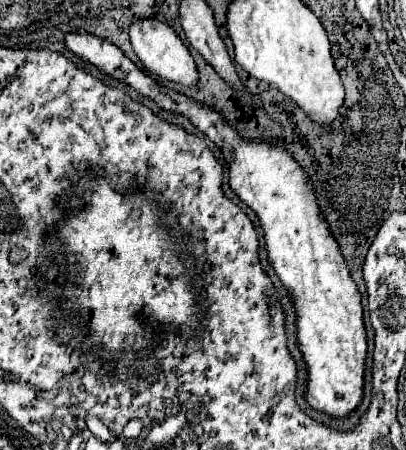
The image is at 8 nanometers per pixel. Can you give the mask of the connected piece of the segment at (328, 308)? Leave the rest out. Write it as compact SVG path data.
M68 33L66 35L66 47L78 55L80 59L92 63L102 73L110 75L116 81L124 81L126 85L134 87L140 95L150 97L160 109L184 115L194 127L198 127L212 143L216 143L218 149L222 149L222 155L228 163L228 185L230 189L240 197L242 203L246 203L260 219L262 231L264 231L264 245L268 251L268 261L278 279L282 281L284 289L288 291L294 311L296 311L296 339L302 353L302 359L306 363L308 381L306 381L306 403L330 417L342 419L348 417L360 403L362 403L362 391L364 391L364 363L366 363L366 329L362 321L362 305L360 305L360 293L356 289L356 283L350 279L348 267L344 263L344 257L330 235L330 229L326 221L322 219L316 195L310 189L306 173L300 169L300 165L286 153L286 149L280 143L264 143L264 141L244 141L238 137L238 131L224 123L224 119L214 111L206 109L200 103L192 101L186 95L180 95L176 91L162 91L156 89L156 81L150 79L142 69L138 69L118 47L112 43L96 37L96 35L78 35Z

